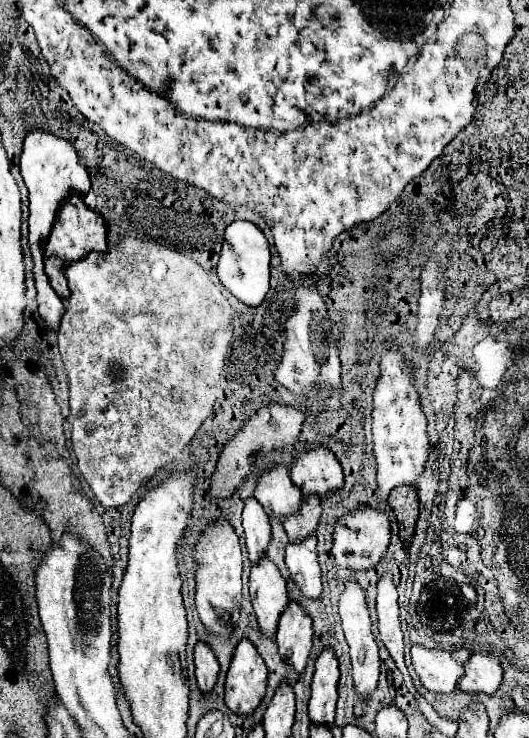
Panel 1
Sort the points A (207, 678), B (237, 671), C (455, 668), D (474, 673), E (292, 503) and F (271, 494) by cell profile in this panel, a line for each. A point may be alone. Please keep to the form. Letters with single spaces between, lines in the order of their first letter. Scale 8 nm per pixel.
A
B
C
D
E F

